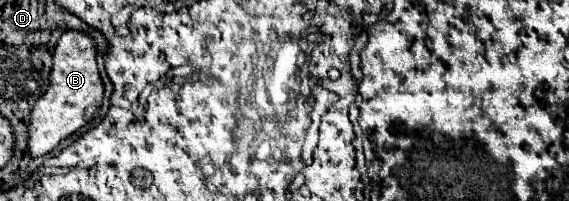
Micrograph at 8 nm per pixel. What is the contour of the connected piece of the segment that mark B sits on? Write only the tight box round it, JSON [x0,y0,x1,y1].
[27,29,105,157]

